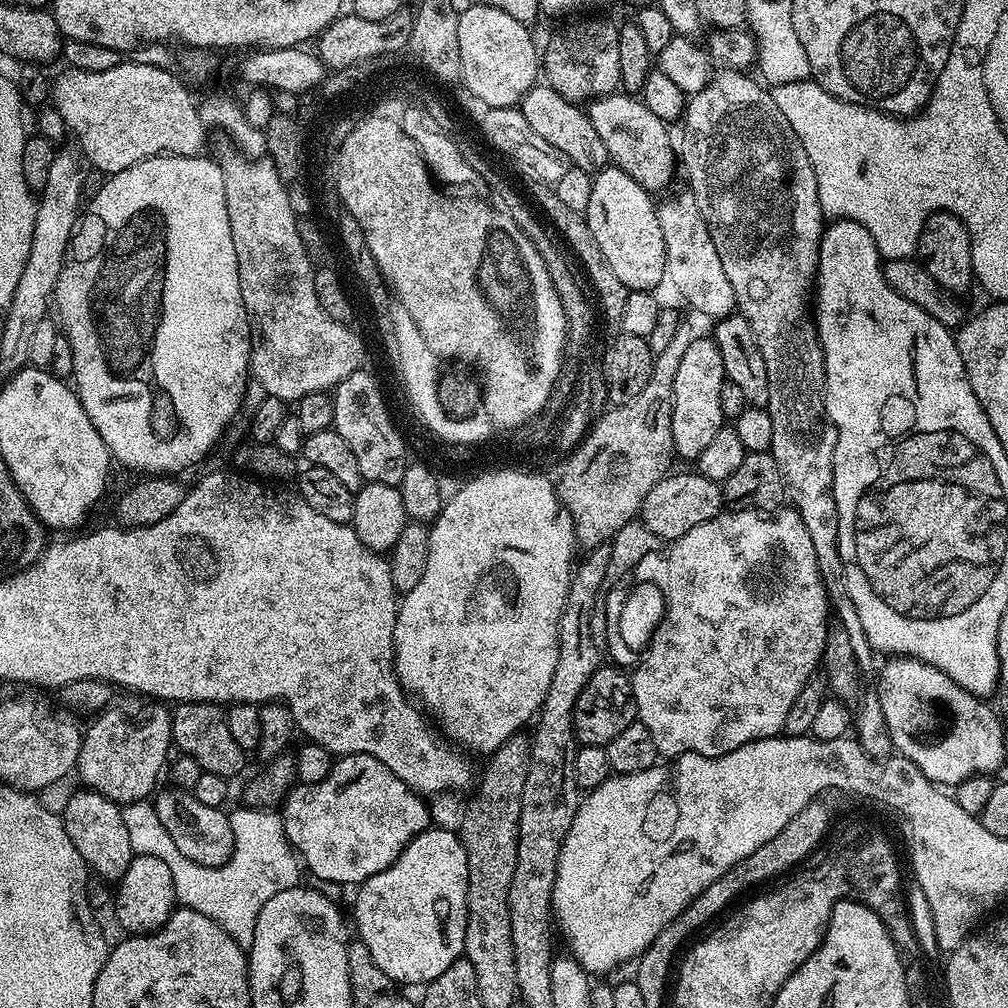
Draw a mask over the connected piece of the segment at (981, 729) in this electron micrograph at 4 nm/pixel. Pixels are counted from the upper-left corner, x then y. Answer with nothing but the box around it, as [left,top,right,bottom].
[879,656,1004,786]

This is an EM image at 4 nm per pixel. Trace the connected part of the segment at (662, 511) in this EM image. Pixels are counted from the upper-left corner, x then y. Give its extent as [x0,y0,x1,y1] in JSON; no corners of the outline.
[639,471,724,542]

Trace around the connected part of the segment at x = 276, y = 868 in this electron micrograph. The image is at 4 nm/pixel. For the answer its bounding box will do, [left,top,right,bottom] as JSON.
[123,800,302,950]

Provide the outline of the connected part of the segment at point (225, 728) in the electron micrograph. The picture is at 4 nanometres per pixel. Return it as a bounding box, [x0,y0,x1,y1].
[171,700,250,778]

